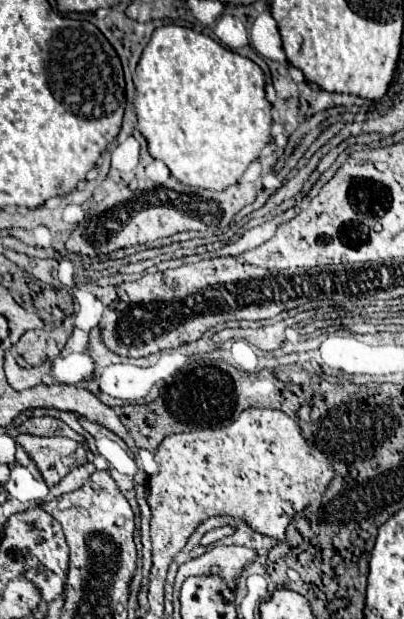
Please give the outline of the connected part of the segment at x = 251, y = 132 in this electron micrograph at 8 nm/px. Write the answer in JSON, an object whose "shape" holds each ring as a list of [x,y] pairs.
{"shape":[[[180,25],[158,27],[142,51],[134,75],[134,87],[134,107],[138,115],[136,127],[146,139],[148,153],[154,159],[164,161],[170,173],[184,185],[210,191],[228,189],[242,177],[248,165],[260,157],[260,151],[272,139],[272,105],[266,101],[264,71],[248,57],[234,53],[194,29]]]}

